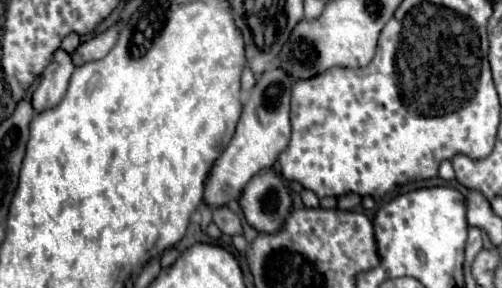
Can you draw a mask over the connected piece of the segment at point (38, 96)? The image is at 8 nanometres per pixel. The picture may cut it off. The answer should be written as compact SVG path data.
M56 49L52 61L44 69L40 83L32 95L34 111L40 111L40 107L54 107L60 101L60 95L64 95L72 71L74 71L74 63L70 53L66 53L64 49Z

